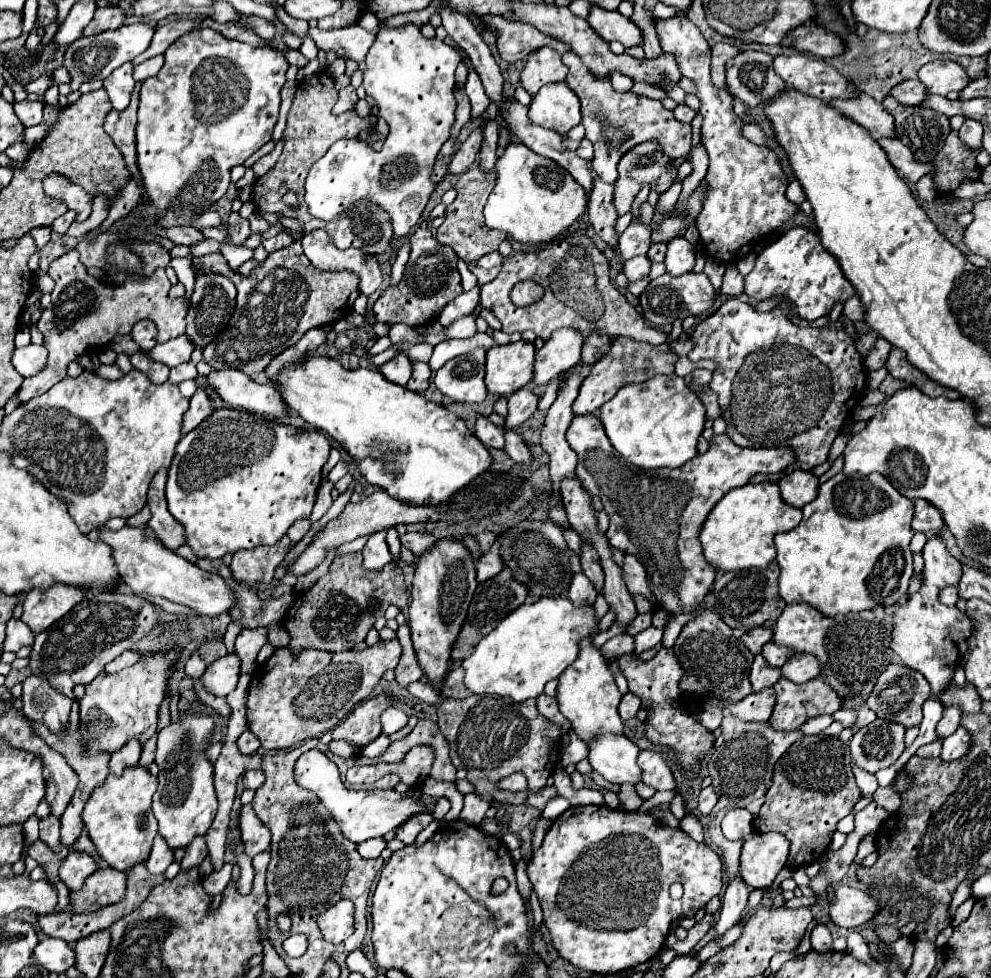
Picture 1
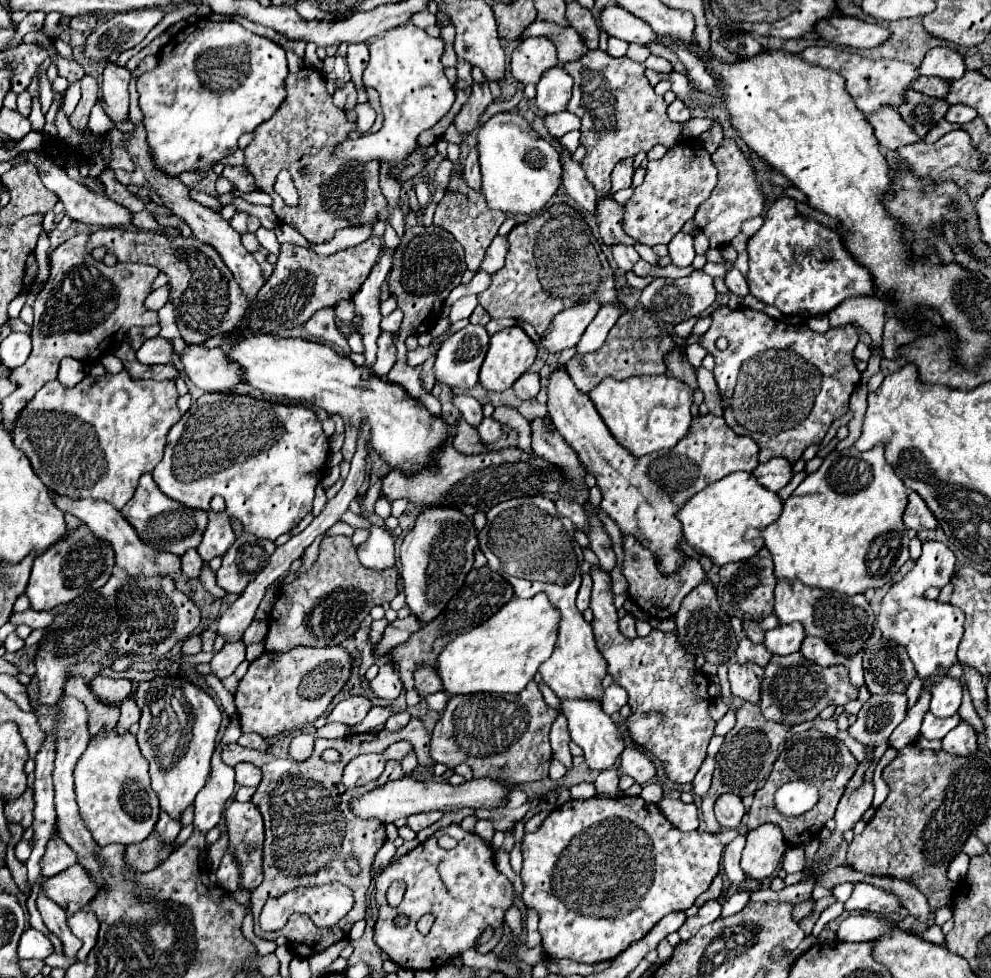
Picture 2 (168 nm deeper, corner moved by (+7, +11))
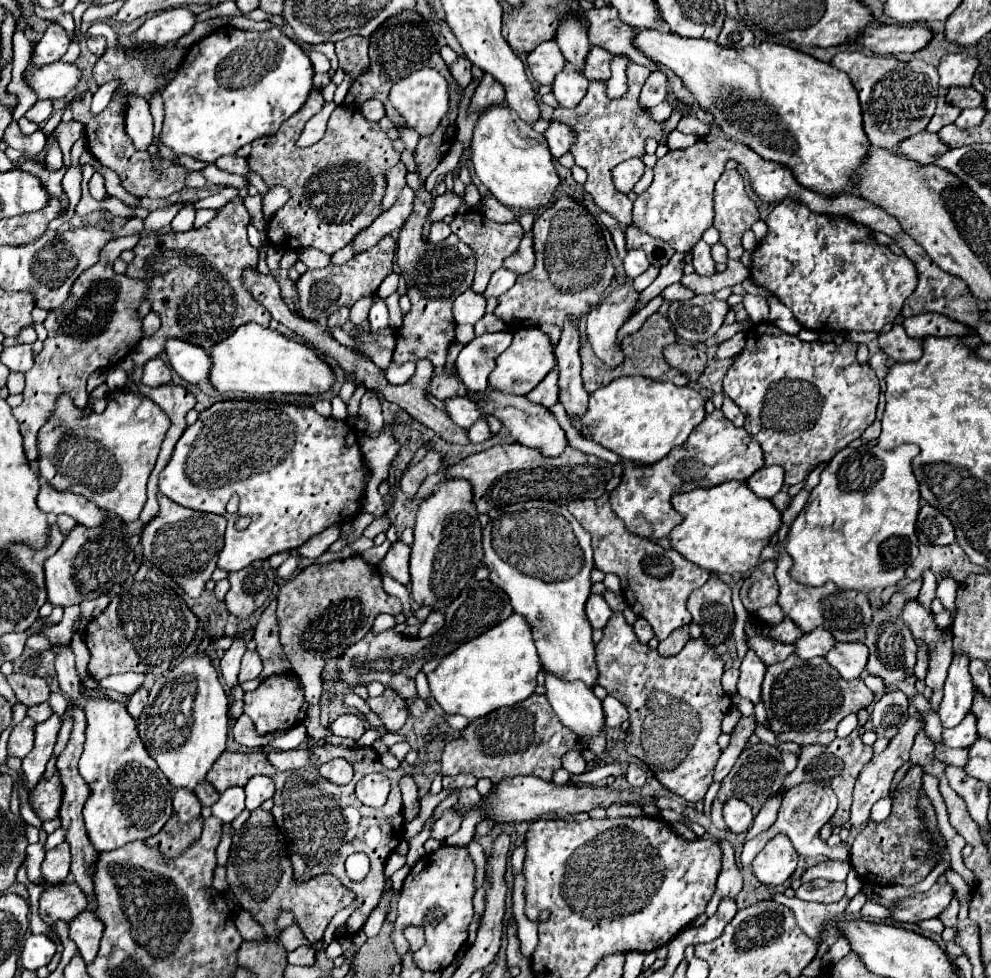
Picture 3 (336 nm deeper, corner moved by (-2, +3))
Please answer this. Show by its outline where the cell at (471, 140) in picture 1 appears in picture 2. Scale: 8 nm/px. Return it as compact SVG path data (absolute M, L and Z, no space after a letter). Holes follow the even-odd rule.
M474 84L472 86L472 96L470 100L462 106L462 110L458 112L458 116L454 118L458 132L466 138L470 132L474 132L480 124L480 116L484 114L484 110L488 108L488 104L492 102L492 94L488 90L488 84Z

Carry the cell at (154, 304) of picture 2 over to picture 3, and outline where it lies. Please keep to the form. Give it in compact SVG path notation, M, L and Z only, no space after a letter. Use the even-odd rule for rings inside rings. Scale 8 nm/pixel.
M149 312L145 318L143 318L143 334L145 336L153 336L161 326L161 320L155 316L155 312Z

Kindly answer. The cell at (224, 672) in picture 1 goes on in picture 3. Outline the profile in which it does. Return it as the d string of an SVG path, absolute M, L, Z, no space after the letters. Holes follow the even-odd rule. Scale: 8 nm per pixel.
M245 652L243 660L241 660L241 672L239 672L239 682L245 680L253 680L261 674L263 666L261 666L261 658L257 652Z

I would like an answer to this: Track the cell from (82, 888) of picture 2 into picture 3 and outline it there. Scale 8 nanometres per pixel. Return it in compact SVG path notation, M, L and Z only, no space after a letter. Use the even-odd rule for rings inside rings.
M75 882L47 886L39 898L39 916L47 924L55 924L57 920L69 922L83 910L87 910L87 898L83 898L83 892Z

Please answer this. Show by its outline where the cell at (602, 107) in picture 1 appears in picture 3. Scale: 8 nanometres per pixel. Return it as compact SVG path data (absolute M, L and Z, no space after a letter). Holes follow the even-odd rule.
M629 62L629 66L633 68L633 76L629 76L629 92L619 98L619 100L609 100L606 94L606 83L590 81L587 90L587 96L581 100L579 106L571 108L571 110L555 110L553 112L553 120L555 122L561 122L561 124L567 124L573 134L575 134L575 142L571 146L571 154L575 158L575 164L585 168L589 178L587 178L587 184L585 184L585 190L593 196L595 204L611 214L621 226L631 226L633 220L631 220L631 208L633 208L633 202L621 194L619 190L615 190L613 186L613 178L611 178L611 172L617 164L621 164L623 160L629 160L633 156L641 156L645 150L645 140L647 138L655 138L655 140L661 140L661 126L663 124L655 124L649 116L649 112L645 108L639 106L637 98L639 98L639 92L645 84L645 80L649 78L651 70L645 68L645 66L639 66L635 62Z

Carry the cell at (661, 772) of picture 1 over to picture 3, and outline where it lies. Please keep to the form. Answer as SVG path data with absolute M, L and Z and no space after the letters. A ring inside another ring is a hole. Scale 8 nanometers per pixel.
M629 764L627 772L625 772L625 778L627 778L627 782L629 782L633 788L641 788L641 786L645 784L647 772L645 772L641 766L637 766L637 764Z

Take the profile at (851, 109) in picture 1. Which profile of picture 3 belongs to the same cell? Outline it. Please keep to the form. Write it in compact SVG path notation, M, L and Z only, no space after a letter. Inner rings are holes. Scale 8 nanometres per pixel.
M921 132L917 136L911 136L911 140L905 140L903 144L899 144L899 152L919 164L933 164L947 150L949 146L941 142L937 134L931 134L931 132Z

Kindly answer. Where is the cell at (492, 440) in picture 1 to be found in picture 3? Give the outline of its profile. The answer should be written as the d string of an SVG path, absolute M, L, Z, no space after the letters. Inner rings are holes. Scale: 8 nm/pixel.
M459 396L457 398L447 398L445 400L445 412L461 428L469 428L481 416L479 410L475 408L473 400L469 400L467 396L463 396L463 398L459 398Z

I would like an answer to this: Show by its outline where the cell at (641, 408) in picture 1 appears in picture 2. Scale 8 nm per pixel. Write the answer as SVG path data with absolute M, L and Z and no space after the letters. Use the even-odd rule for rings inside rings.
M658 374L634 376L622 382L606 378L588 396L616 442L634 456L644 456L662 448L670 450L688 436L692 422L692 394L690 386L682 384L682 380L676 380L670 374Z

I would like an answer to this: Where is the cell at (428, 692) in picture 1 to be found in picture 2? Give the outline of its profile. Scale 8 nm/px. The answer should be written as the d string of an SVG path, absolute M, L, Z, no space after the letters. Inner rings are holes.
M436 692L436 694L430 694L426 698L426 704L436 710L436 712L442 712L442 708L446 706L446 700L448 700L448 694L446 692Z

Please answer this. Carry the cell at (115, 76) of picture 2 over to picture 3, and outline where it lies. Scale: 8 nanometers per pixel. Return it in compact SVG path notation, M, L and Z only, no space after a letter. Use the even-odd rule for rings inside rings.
M129 98L125 112L125 128L137 150L147 150L153 142L153 118L149 104L143 98Z

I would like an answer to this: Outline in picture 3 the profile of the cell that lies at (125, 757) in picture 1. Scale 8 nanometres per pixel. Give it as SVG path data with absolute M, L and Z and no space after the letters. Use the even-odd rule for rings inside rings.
M139 688L139 690L131 696L131 700L129 700L129 704L127 704L127 712L129 712L133 718L139 718L139 714L143 712L143 708L145 708L145 704L147 704L147 696L149 696L149 690L147 690L147 688Z

